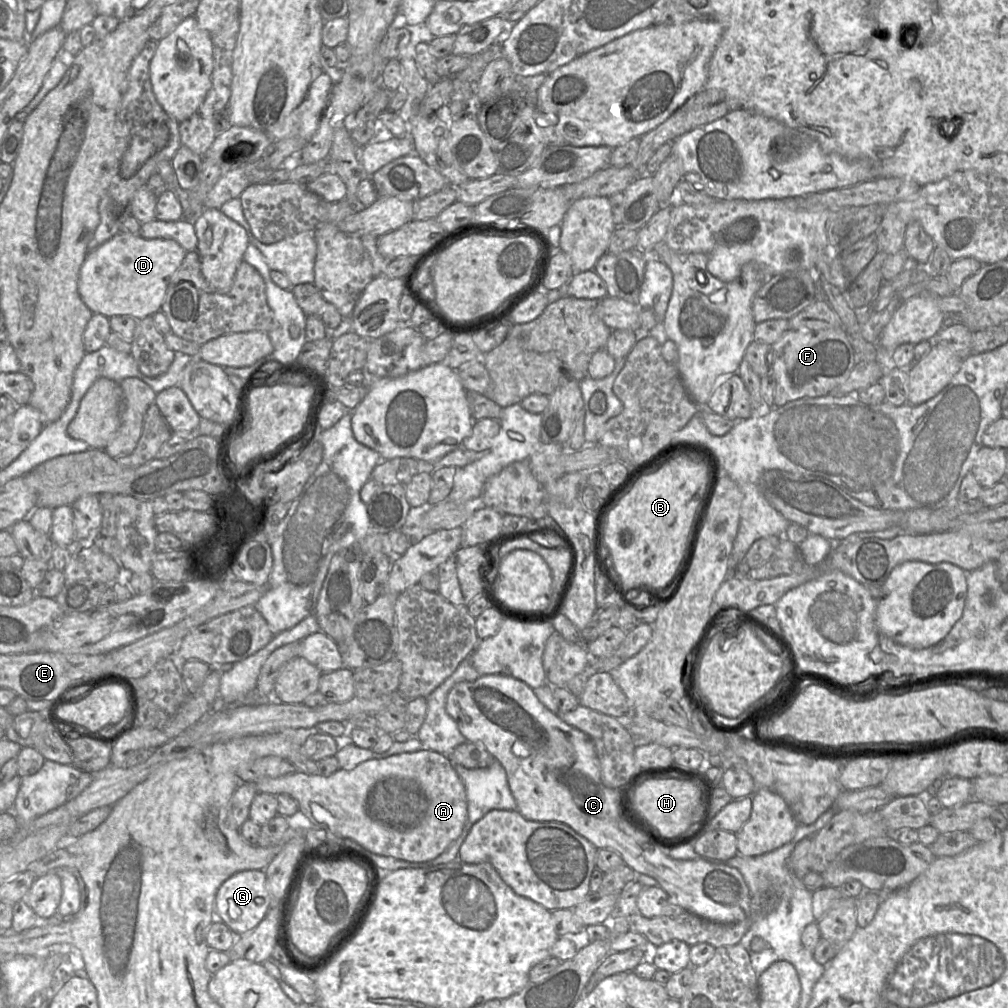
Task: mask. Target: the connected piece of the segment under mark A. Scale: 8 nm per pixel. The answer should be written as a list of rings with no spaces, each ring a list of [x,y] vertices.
[[[429,749],[367,760],[351,770],[339,769],[329,776],[295,771],[277,778],[248,782],[254,784],[257,792],[293,797],[312,828],[349,838],[371,853],[408,862],[432,860],[443,853],[462,834],[468,816],[465,786],[453,763],[447,756]]]

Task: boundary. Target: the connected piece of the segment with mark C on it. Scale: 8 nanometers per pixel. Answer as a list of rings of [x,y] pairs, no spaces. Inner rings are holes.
[[[481,675],[473,682],[457,683],[450,690],[446,701],[447,713],[455,720],[467,741],[483,744],[503,765],[517,811],[531,821],[564,823],[598,850],[616,851],[636,874],[646,874],[657,880],[658,886],[668,893],[671,902],[701,918],[724,924],[747,919],[751,897],[740,871],[725,862],[711,859],[673,859],[668,851],[654,845],[643,833],[633,828],[620,813],[619,789],[608,788],[602,782],[600,762],[592,739],[547,709],[533,690],[523,681],[509,675]]]

